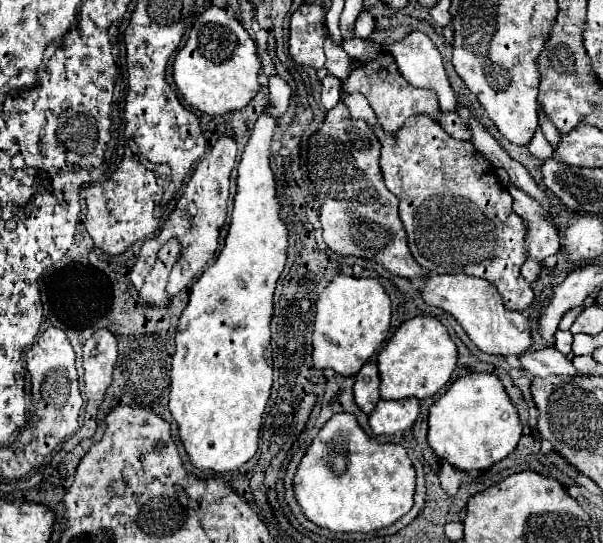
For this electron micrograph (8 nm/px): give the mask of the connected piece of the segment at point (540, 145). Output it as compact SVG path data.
M537 131L535 137L533 137L533 141L529 143L529 153L531 153L535 159L539 159L539 161L545 161L545 159L549 159L549 157L553 155L553 147L551 147L551 143L543 137L541 131Z

